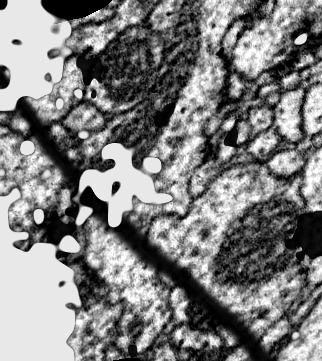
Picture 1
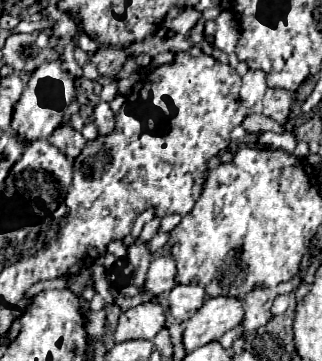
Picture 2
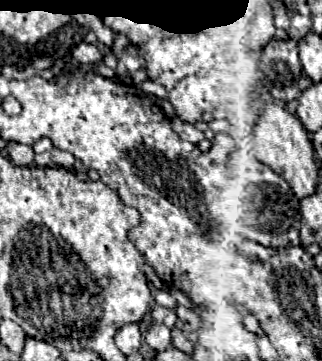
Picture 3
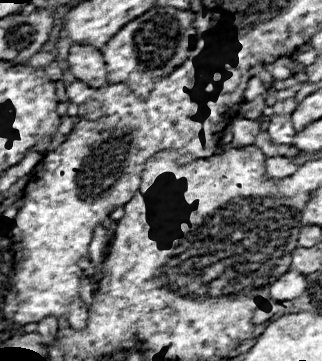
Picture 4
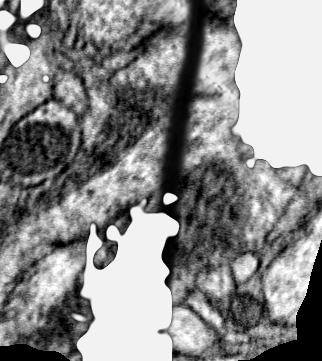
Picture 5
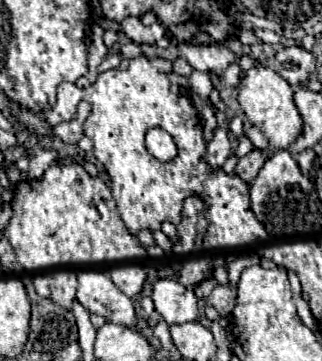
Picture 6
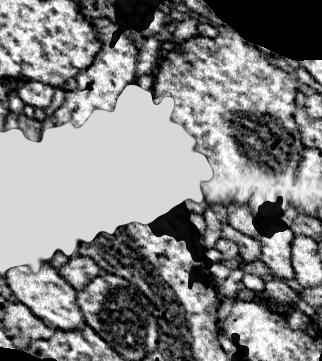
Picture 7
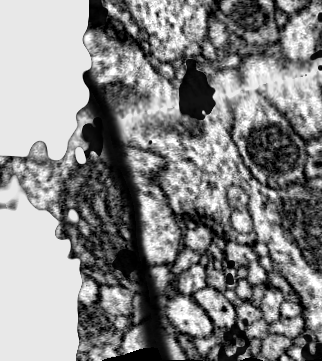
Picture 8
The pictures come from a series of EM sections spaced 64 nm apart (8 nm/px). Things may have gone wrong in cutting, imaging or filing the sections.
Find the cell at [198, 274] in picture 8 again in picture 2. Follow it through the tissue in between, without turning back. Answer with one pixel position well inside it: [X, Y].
[160, 278]

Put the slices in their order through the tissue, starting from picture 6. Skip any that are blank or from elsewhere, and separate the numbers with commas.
6, 2, 7, 1, 5, 3, 8, 4

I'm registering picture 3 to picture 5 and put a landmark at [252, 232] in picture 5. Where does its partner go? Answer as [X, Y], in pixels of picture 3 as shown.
[6, 299]

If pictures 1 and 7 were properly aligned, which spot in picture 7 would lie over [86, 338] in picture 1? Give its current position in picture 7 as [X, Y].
[53, 34]

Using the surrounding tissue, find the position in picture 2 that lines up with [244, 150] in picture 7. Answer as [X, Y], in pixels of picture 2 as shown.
[221, 247]

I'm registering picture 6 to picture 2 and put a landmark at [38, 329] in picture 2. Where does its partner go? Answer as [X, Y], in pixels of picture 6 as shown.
[282, 315]

